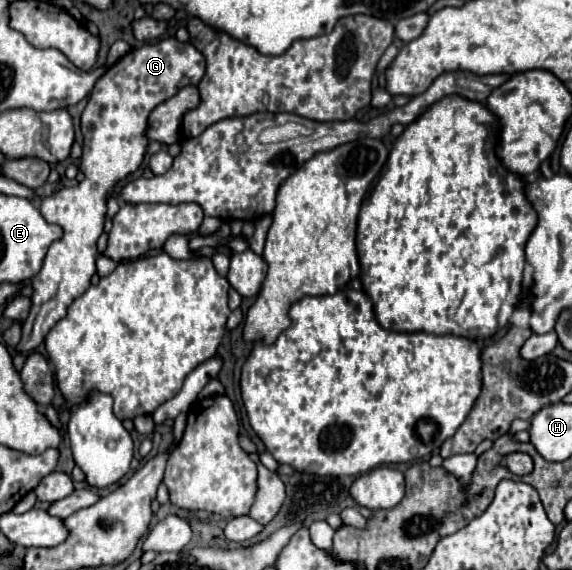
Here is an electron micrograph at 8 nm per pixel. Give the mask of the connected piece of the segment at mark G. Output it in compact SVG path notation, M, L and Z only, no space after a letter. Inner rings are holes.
M169 37L169 39L157 41L157 43L147 43L139 49L131 49L95 83L95 87L89 95L87 107L81 113L81 131L83 131L83 139L85 139L83 157L81 157L81 173L85 175L85 179L77 187L65 187L65 189L57 191L55 195L43 199L39 205L43 217L49 223L57 223L63 227L63 237L59 241L51 243L41 271L31 279L31 285L33 285L31 311L23 323L23 339L17 345L19 353L29 353L29 351L37 349L39 343L45 339L47 331L67 315L67 309L73 303L73 299L81 297L87 291L87 287L91 285L91 277L97 271L97 267L95 267L97 239L101 237L105 219L107 219L107 199L109 199L113 187L127 175L135 173L143 163L145 151L149 145L147 119L149 119L151 111L165 99L173 97L181 87L197 85L201 81L201 75L205 75L205 57L201 55L201 51L197 51L191 43L181 43L175 37Z

